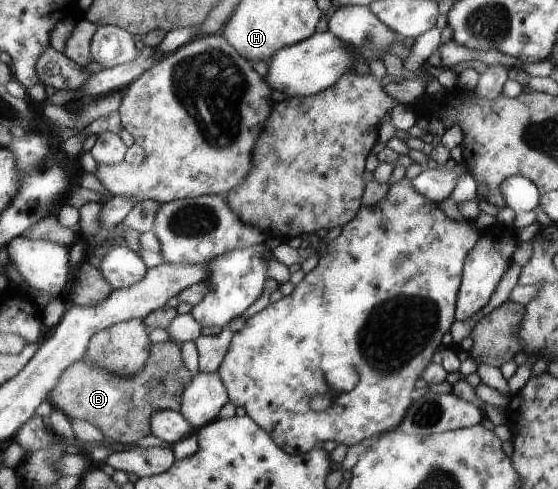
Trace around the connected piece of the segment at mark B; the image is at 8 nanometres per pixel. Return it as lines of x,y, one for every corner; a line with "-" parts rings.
170,340
155,343
151,347
150,359
136,376
115,376
103,368
93,366
86,357
75,361
62,372
57,386
50,392
48,401
53,409
62,410
68,419
84,419
95,425
105,437
111,438
114,442
134,444
137,439
151,433
152,415
160,410
180,412
183,391
191,385
193,379
194,375
183,359
181,344

